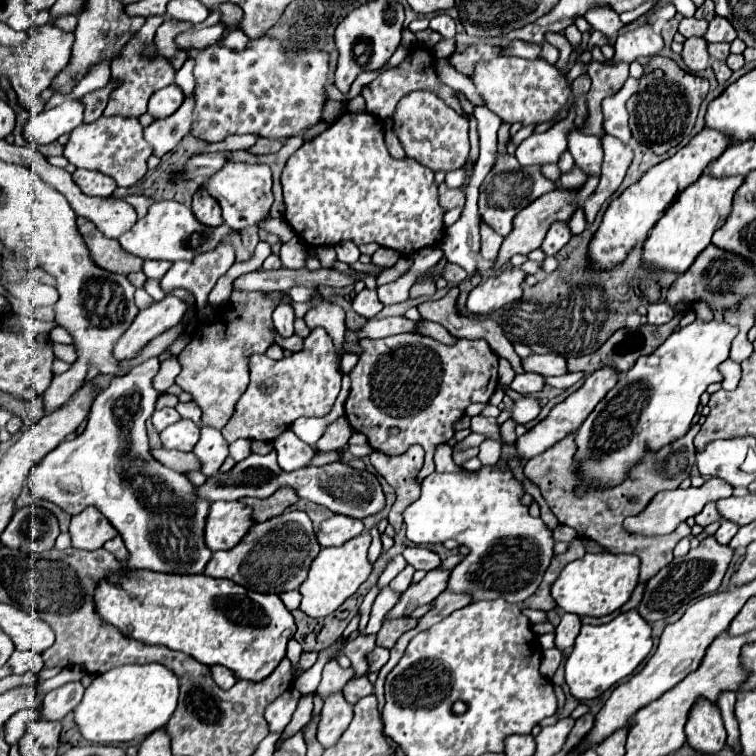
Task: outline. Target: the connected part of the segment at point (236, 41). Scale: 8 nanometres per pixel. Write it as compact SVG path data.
M232 29L232 31L228 33L228 37L224 37L224 41L222 41L224 47L230 47L230 49L234 49L234 51L246 47L246 43L248 43L248 37L246 37L242 31L238 31L238 29Z

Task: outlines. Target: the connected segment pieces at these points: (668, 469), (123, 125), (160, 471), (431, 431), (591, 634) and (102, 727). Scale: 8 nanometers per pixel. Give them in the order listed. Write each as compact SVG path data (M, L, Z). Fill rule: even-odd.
M698 425L692 427L682 439L676 439L668 447L662 447L658 451L646 451L646 455L628 471L626 479L618 487L604 487L600 489L596 483L590 483L586 487L584 495L576 495L574 489L578 483L578 463L574 461L576 443L574 433L566 435L562 441L558 441L554 447L546 449L544 453L532 457L526 467L524 475L530 477L542 491L546 503L550 505L552 513L558 517L560 525L568 525L576 529L578 537L586 537L596 541L600 547L604 547L610 553L632 553L640 557L640 583L646 583L652 575L656 575L658 569L668 565L672 561L672 551L676 543L682 537L690 535L690 527L686 522L680 523L674 533L664 537L644 537L634 535L624 529L624 519L630 515L638 515L638 511L646 509L646 505L652 501L652 497L664 489L678 489L678 485L690 475L690 469L694 465L694 437L698 433Z
M100 117L90 125L80 125L70 133L68 143L64 145L62 153L68 163L72 163L78 169L90 169L100 171L116 181L118 187L132 187L136 181L140 181L148 171L148 157L152 155L150 143L142 135L142 125L136 117Z
M152 357L136 365L130 375L124 375L122 379L112 379L108 389L104 389L92 403L86 431L72 441L62 441L40 463L36 463L28 475L28 489L34 499L56 503L62 511L70 515L78 515L86 507L96 507L120 533L128 549L128 571L150 569L158 573L198 575L204 573L204 567L212 557L212 551L204 543L204 525L212 503L198 497L196 485L184 473L164 467L150 455L144 423L154 413L154 405L158 399L158 393L152 387L152 377L158 373L158 369L160 361L157 357ZM110 483L118 485L122 493L112 497L108 493Z
M402 333L394 337L384 337L376 341L360 341L364 353L360 355L356 367L350 373L352 391L346 401L346 419L352 429L364 433L372 449L384 455L402 455L412 445L421 445L425 450L424 465L416 477L420 483L432 471L435 463L432 461L434 451L440 443L446 443L454 437L452 423L456 423L470 403L488 403L492 393L498 387L498 357L490 351L486 339L460 339L454 345L444 345L434 341L432 337L424 337L418 333ZM398 427L398 435L390 435L390 429Z
M636 609L628 613L620 613L606 625L584 625L580 635L576 637L574 649L564 665L564 679L574 699L590 701L600 697L606 689L616 685L620 679L628 677L650 653L652 637L650 625L636 613Z
M158 663L148 665L122 665L114 667L102 675L98 675L90 687L86 687L82 701L74 709L74 721L84 739L98 743L98 745L114 745L114 743L128 743L136 737L146 737L152 731L164 727L172 717L178 703L178 679L172 671Z

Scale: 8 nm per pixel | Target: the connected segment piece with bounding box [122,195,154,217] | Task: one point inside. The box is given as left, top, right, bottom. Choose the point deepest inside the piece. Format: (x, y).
(141, 203)

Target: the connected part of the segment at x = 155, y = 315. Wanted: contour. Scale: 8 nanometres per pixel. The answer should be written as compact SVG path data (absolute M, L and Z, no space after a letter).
M168 295L160 303L154 303L148 309L140 311L136 315L134 323L128 327L128 331L118 339L118 343L112 349L112 355L116 357L116 361L134 359L150 339L176 327L180 323L184 311L186 311L186 303L172 295Z

